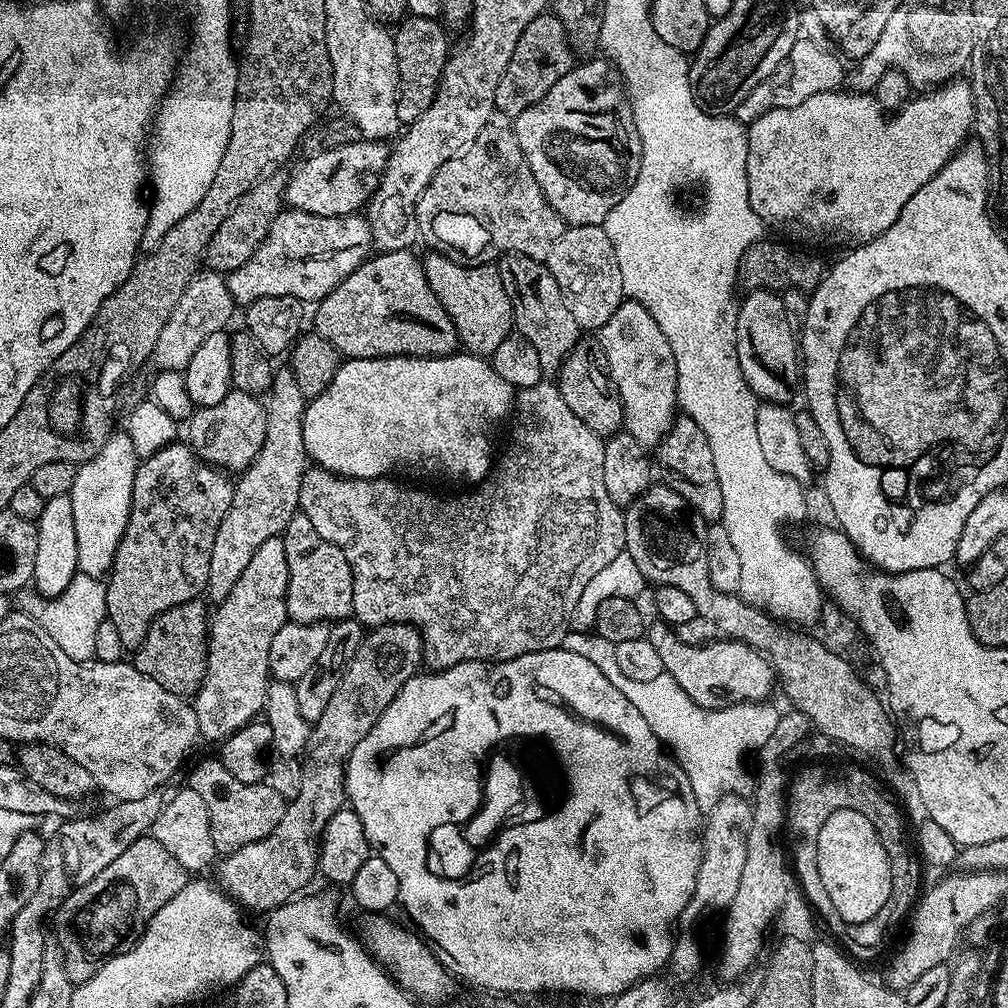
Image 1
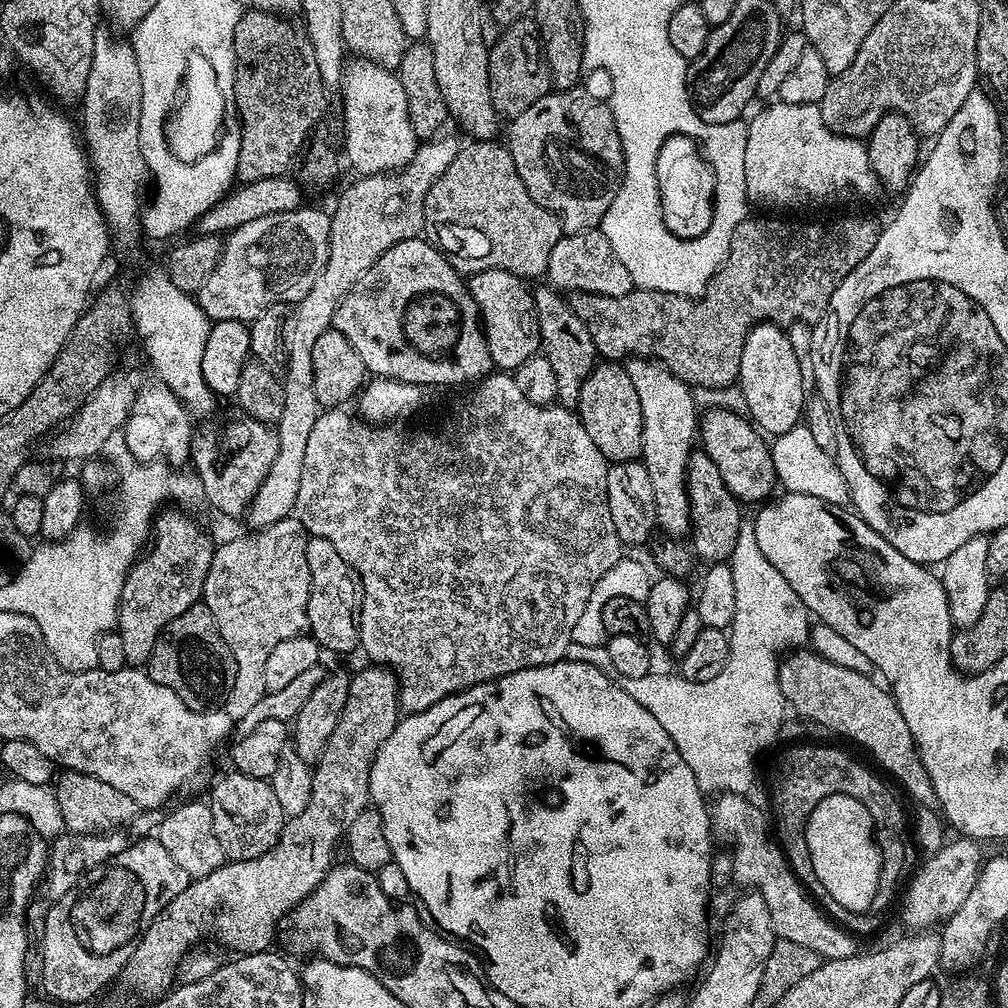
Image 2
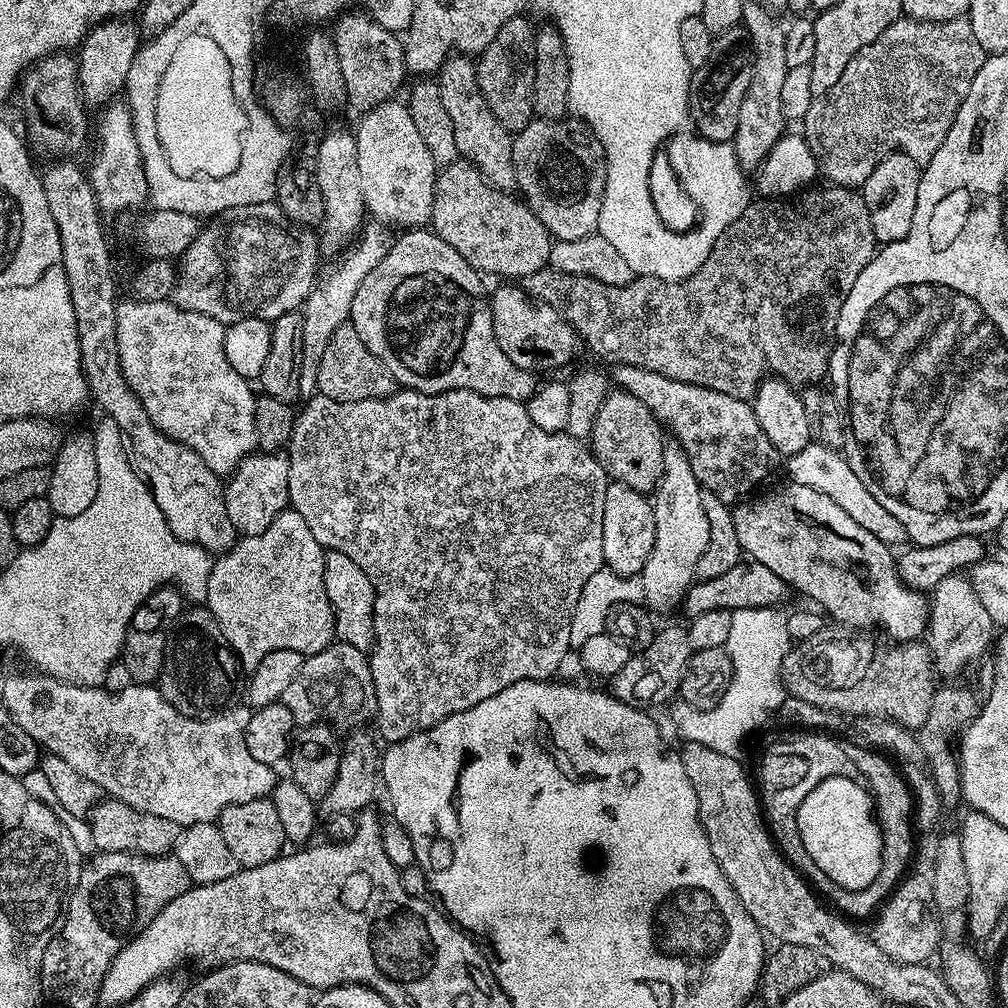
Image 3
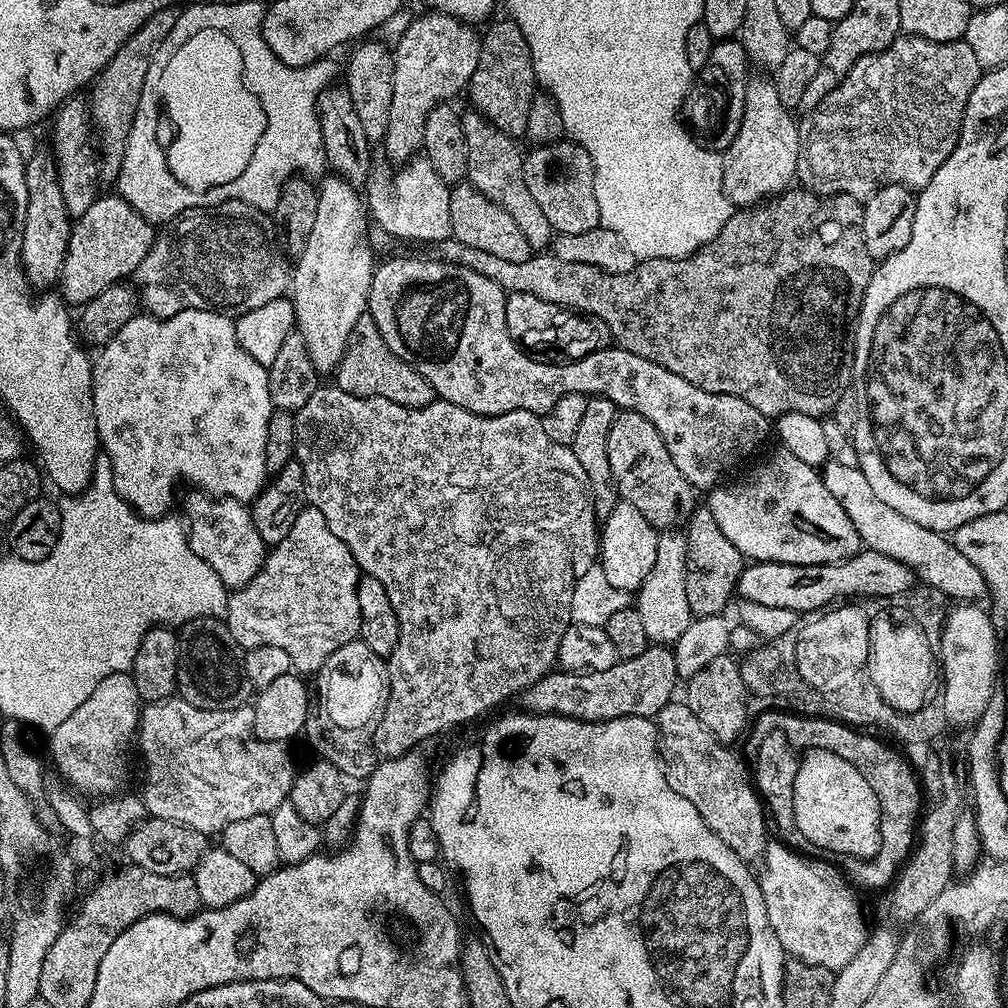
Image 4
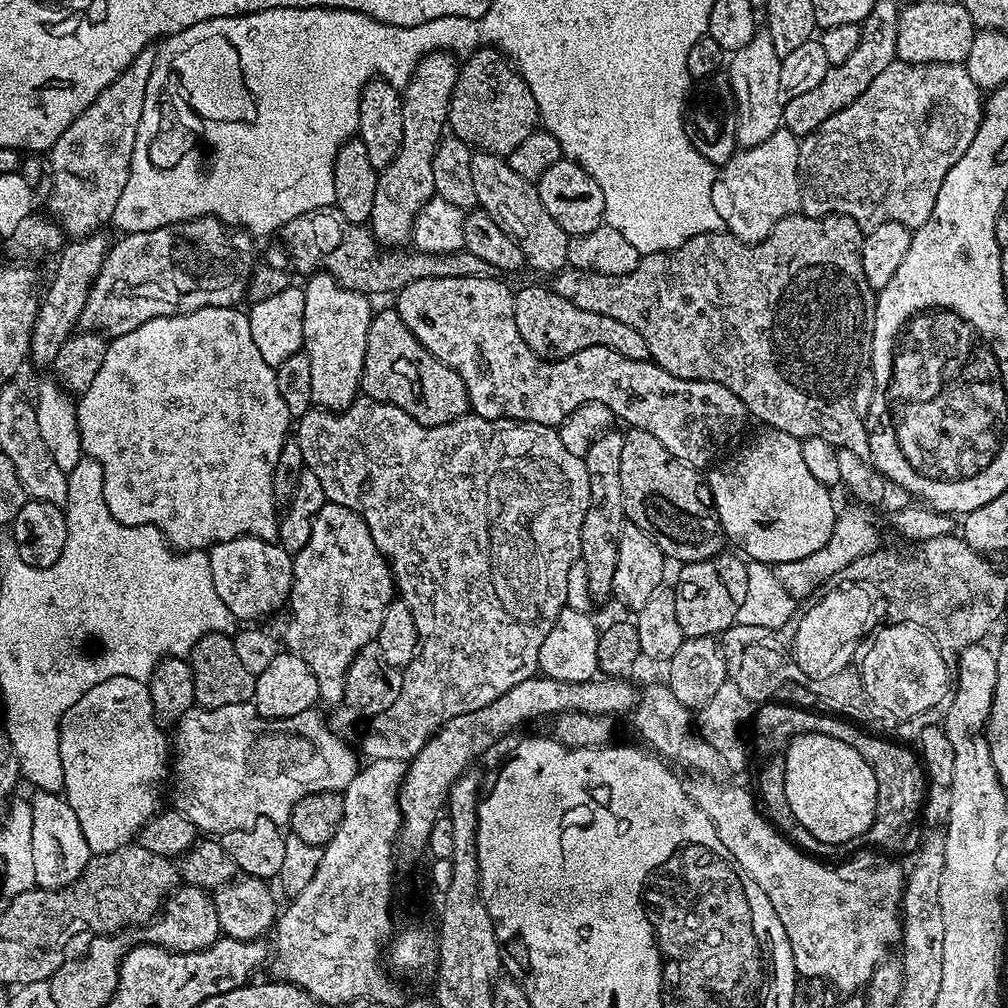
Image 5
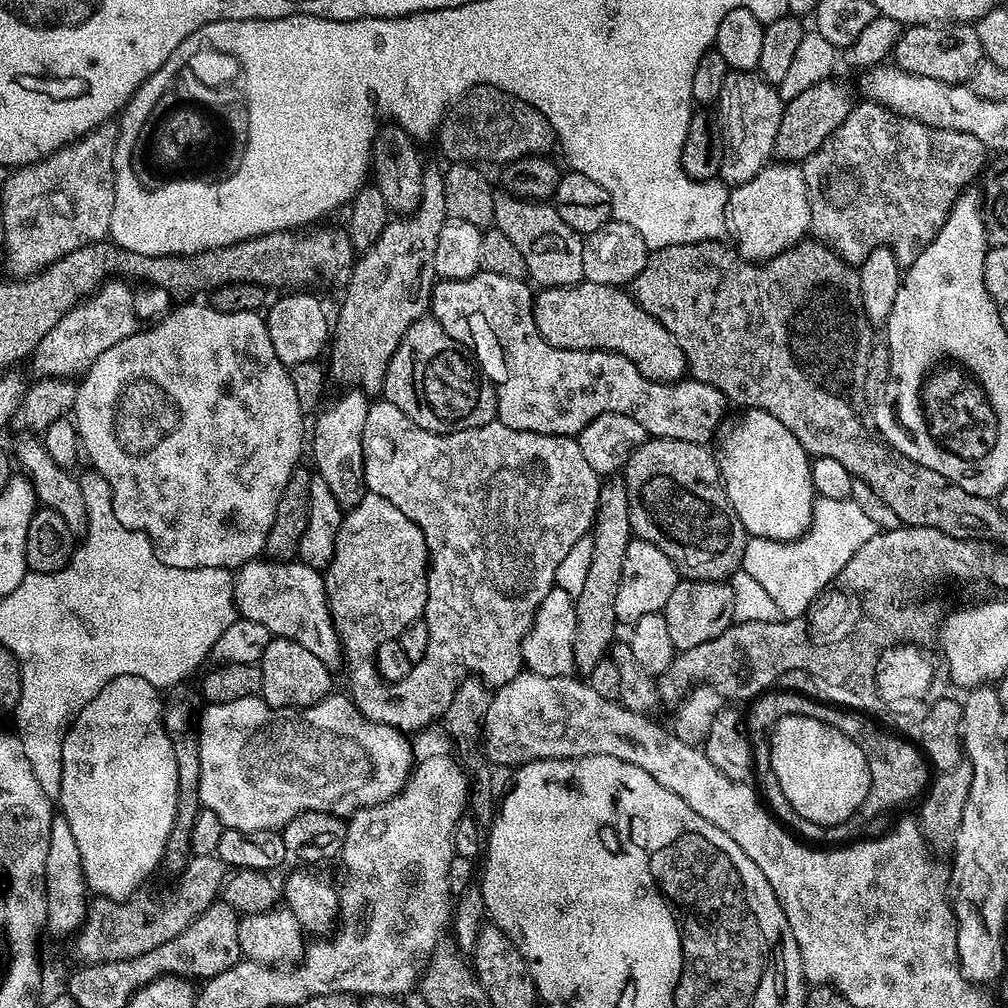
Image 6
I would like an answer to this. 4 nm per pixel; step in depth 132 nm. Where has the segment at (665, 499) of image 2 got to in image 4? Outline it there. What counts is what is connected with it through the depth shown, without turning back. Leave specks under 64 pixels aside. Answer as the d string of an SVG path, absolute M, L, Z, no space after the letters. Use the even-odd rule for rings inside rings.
M664 530L658 535L658 555L654 567L635 593L634 607L642 618L649 641L656 646L672 646L690 626L693 614L686 599L686 562L688 561L688 537L680 530Z

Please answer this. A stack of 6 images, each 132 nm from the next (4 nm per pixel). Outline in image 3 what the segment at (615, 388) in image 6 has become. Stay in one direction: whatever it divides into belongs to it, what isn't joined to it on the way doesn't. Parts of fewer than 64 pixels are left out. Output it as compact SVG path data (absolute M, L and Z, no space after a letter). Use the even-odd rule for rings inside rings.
M424 226L404 230L393 239L386 258L382 258L382 262L378 262L378 266L374 266L374 270L370 270L370 274L366 274L366 278L362 278L362 286L358 286L358 294L354 294L350 323L354 326L354 330L358 330L358 338L362 338L362 342L366 342L366 350L370 350L370 354L378 357L390 375L396 379L397 385L403 386L405 389L414 392L470 390L490 398L510 398L527 402L537 390L537 373L514 366L514 362L510 362L510 358L506 358L506 354L502 354L502 346L498 346L498 338L494 338L490 296L487 291L484 293L484 284L480 280L483 280L481 273L477 272L474 266L470 266L470 262L466 262L466 258L462 258L462 254L458 254L458 250L454 250L454 246L450 246L450 242L442 242L442 238L438 238L436 232ZM616 364L613 369L611 383L619 391L634 394L638 402L646 402L661 425L671 435L672 432L676 435L673 436L675 443L686 454L690 470L694 470L694 478L698 478L703 491L718 494L724 504L732 506L755 493L759 489L756 487L771 474L778 453L770 438L766 438L762 426L758 426L758 418L749 401L730 398L730 394L718 390L678 382L642 366Z

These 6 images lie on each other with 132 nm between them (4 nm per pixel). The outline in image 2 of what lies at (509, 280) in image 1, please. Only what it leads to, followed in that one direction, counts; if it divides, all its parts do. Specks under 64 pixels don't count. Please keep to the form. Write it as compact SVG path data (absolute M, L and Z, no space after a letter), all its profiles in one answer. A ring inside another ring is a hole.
M551 286L532 292L532 302L540 331L540 352L550 362L554 378L558 382L556 400L565 408L575 409L578 394L582 394L582 382L586 382L586 378L598 363L598 353L594 346L594 338L590 338L590 330L586 330L582 318L574 314L571 303L563 298L565 299Z

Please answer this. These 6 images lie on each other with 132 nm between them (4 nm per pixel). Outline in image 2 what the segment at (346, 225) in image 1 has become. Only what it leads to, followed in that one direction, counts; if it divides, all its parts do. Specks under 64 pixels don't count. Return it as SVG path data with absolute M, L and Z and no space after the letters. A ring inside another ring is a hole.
M301 206L293 212L266 214L266 218L254 218L254 222L238 226L234 231L227 233L218 262L214 270L210 270L210 278L201 286L199 292L195 293L196 303L212 322L217 320L250 322L275 304L295 305L297 300L306 298L310 286L314 286L318 274L322 274L326 266L330 250L331 221L331 215L327 211L319 212L316 208Z

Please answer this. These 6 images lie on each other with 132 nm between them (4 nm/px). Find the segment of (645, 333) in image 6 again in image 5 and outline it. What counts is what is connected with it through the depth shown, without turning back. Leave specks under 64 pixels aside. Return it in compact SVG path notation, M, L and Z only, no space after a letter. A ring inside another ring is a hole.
M532 284L517 291L515 298L514 322L518 322L518 334L522 334L522 342L543 360L561 360L590 346L606 346L635 360L649 359L648 346L634 326L626 326L626 322L618 322L618 318L606 318L606 314L582 310L582 306L566 302L566 298L553 292L551 287Z

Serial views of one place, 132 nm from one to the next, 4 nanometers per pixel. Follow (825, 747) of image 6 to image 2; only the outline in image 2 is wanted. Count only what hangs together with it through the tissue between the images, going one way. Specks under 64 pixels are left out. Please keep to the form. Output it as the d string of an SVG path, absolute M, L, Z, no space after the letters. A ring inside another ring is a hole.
M846 794L822 798L808 816L806 846L810 846L812 869L818 874L818 882L826 894L851 912L869 911L878 888L880 852L870 813L862 802Z

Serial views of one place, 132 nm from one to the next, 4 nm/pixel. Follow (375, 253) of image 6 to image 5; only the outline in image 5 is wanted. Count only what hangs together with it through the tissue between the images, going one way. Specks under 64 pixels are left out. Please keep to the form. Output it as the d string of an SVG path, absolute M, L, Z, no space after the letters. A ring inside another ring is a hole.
M447 50L431 52L418 62L410 82L402 90L404 105L402 106L402 142L398 154L386 167L379 169L376 177L376 193L374 194L374 210L370 210L370 227L373 236L384 246L404 246L411 241L414 218L422 210L427 200L436 195L434 186L434 150L438 150L440 141L448 128L448 107L454 94L456 79L460 73L457 57Z

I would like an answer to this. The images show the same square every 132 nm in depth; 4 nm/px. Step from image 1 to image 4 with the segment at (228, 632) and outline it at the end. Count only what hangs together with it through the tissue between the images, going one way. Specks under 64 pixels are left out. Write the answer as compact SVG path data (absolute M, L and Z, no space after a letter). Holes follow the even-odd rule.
M305 506L294 518L290 534L282 542L267 549L258 574L246 582L246 586L235 589L226 600L226 623L237 648L247 650L254 646L279 646L290 654L290 662L297 673L315 674L346 642L357 639L360 631L360 611L358 610L358 582L361 578L360 567L356 565L354 554L322 518L322 510Z

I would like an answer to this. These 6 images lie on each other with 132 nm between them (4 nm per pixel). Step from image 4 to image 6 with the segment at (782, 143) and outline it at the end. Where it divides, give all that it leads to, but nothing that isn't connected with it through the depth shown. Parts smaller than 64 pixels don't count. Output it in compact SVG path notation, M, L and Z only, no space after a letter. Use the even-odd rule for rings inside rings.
M772 162L761 172L754 174L750 182L735 185L728 193L728 208L724 211L724 220L728 224L731 243L748 260L763 262L799 244L812 231L810 198L803 167L796 162Z

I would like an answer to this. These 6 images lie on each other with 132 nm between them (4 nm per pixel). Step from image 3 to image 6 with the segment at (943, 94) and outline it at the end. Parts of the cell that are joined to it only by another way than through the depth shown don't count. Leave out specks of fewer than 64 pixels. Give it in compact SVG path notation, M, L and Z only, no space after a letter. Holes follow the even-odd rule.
M872 100L857 103L853 107L852 113L846 118L846 122L842 122L842 126L838 126L838 130L834 130L834 134L830 134L826 138L826 142L822 142L822 146L818 146L818 150L814 150L814 154L810 154L802 162L804 181L808 187L808 197L810 198L811 235L820 243L827 244L828 247L834 249L847 264L853 266L859 266L866 258L866 254L870 254L870 250L875 248L891 248L894 258L898 258L901 266L912 264L918 258L918 254L922 254L922 250L926 246L930 246L930 242L936 237L938 230L942 230L942 226L946 222L950 210L956 205L956 199L960 197L960 193L971 185L968 183L976 175L979 177L985 171L984 156L986 156L986 150L982 146L982 142L978 142L978 138L974 138L974 134L928 126L917 120L899 116L898 113L892 112L886 106L876 104Z

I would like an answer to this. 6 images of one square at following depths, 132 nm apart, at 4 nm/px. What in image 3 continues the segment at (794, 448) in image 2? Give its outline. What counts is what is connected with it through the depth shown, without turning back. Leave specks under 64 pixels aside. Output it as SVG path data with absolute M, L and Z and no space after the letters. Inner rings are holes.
M819 442L810 443L802 450L798 450L798 454L787 457L786 464L789 474L792 475L789 476L791 483L810 486L810 490L818 490L818 494L826 494L826 498L832 499L837 506L842 506L842 510L846 510L846 514L850 514L850 518L854 518L858 526L870 530L870 534L874 534L874 538L878 538L883 544L897 546L896 544L905 543L902 522L898 522L898 518L894 518L894 514L890 514L886 506L878 503L878 498L870 494L862 478L854 474L852 465L835 447L828 447Z

